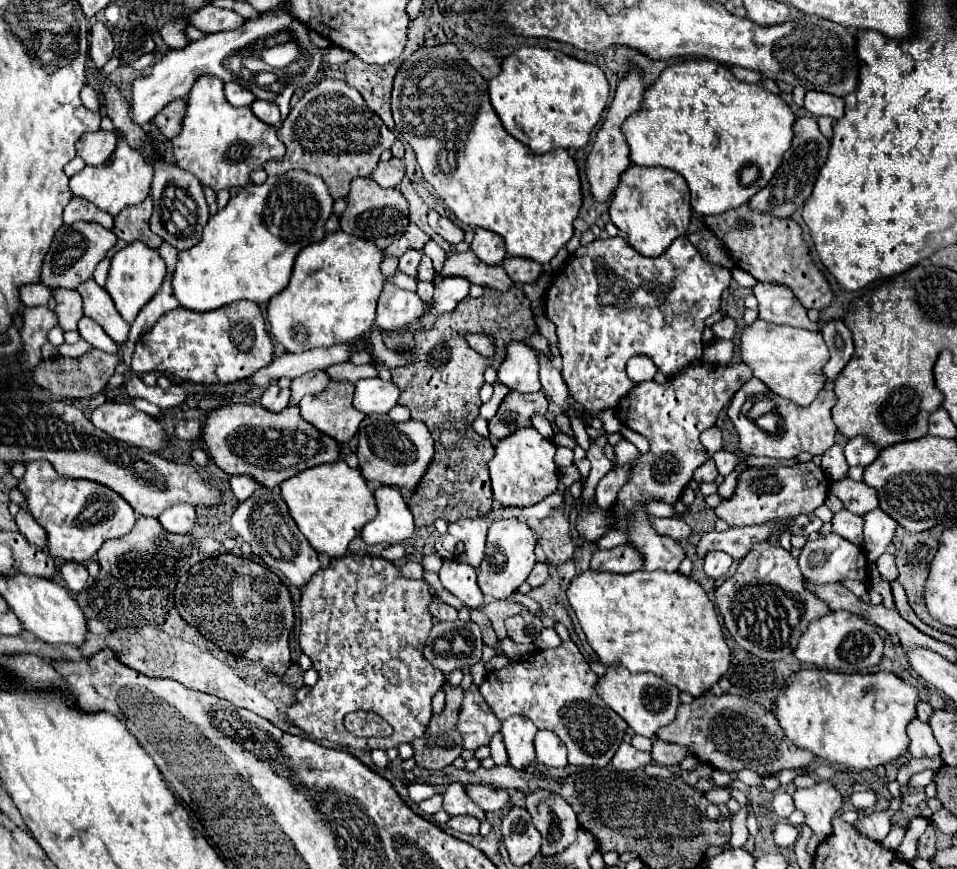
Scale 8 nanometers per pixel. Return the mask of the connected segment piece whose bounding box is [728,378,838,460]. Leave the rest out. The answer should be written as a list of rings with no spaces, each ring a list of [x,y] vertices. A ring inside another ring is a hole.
[[[752,378],[748,380],[738,392],[736,396],[732,398],[730,406],[728,406],[728,418],[732,420],[734,428],[738,430],[738,436],[740,436],[740,442],[736,444],[736,450],[744,452],[744,454],[754,454],[754,456],[768,456],[768,458],[778,458],[778,460],[790,460],[790,458],[796,458],[800,452],[810,452],[810,454],[824,454],[832,444],[834,444],[834,436],[838,432],[838,428],[834,426],[832,422],[832,408],[836,404],[836,394],[832,390],[834,386],[828,384],[820,390],[818,398],[806,406],[806,408],[800,408],[796,404],[792,404],[790,400],[786,398],[780,398],[776,396],[772,390],[768,390],[758,378]],[[752,396],[766,396],[770,400],[776,402],[778,406],[778,412],[782,416],[782,428],[778,434],[768,434],[764,430],[760,430],[750,418],[746,418],[742,414],[742,404],[752,398]]]

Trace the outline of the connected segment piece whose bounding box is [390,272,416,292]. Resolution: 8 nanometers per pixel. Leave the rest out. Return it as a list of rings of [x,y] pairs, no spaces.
[[[398,272],[396,276],[392,276],[390,280],[392,280],[394,284],[398,284],[400,288],[404,288],[404,290],[410,290],[410,292],[416,292],[416,282],[414,282],[414,278],[410,278],[410,276],[402,274],[402,272]]]

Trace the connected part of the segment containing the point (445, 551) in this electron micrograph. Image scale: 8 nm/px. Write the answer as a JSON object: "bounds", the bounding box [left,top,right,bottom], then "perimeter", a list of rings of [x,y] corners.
{"bounds":[434,518,486,566],"perimeter":[[[462,518],[448,524],[448,532],[438,536],[434,548],[444,560],[480,566],[486,546],[486,518]]]}

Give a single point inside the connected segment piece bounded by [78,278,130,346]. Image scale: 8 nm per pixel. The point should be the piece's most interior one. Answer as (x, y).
(98, 305)

